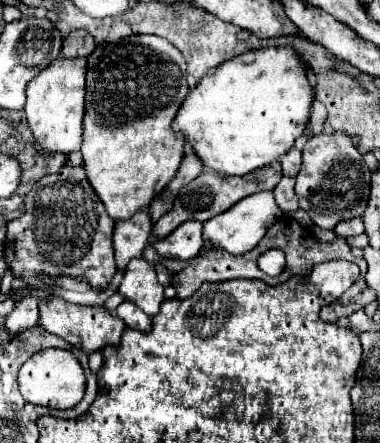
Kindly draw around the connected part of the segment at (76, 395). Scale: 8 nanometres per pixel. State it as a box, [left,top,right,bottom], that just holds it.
[19,348,85,410]

